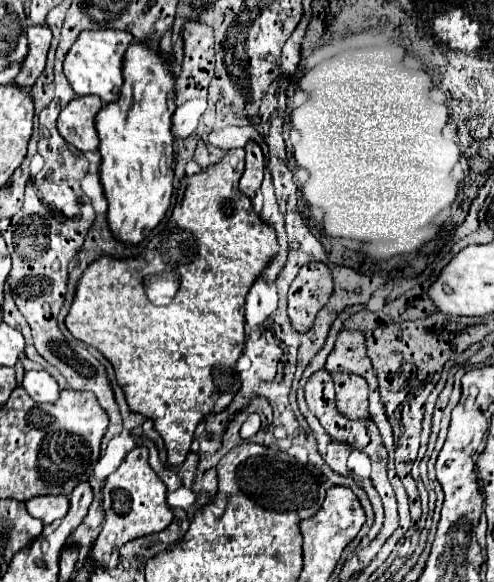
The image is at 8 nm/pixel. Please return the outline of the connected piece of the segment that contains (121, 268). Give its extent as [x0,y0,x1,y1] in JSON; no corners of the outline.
[66,148,278,466]

